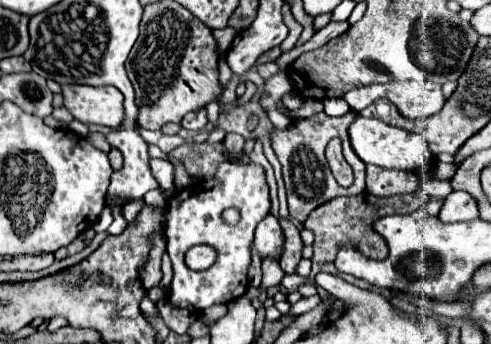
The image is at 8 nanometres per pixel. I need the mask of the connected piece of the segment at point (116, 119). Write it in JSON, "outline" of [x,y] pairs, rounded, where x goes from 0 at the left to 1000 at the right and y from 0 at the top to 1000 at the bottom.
{"outline":[[[124,250],[128,308],[169,360],[202,360],[238,372],[251,349],[251,279],[226,250]]]}

